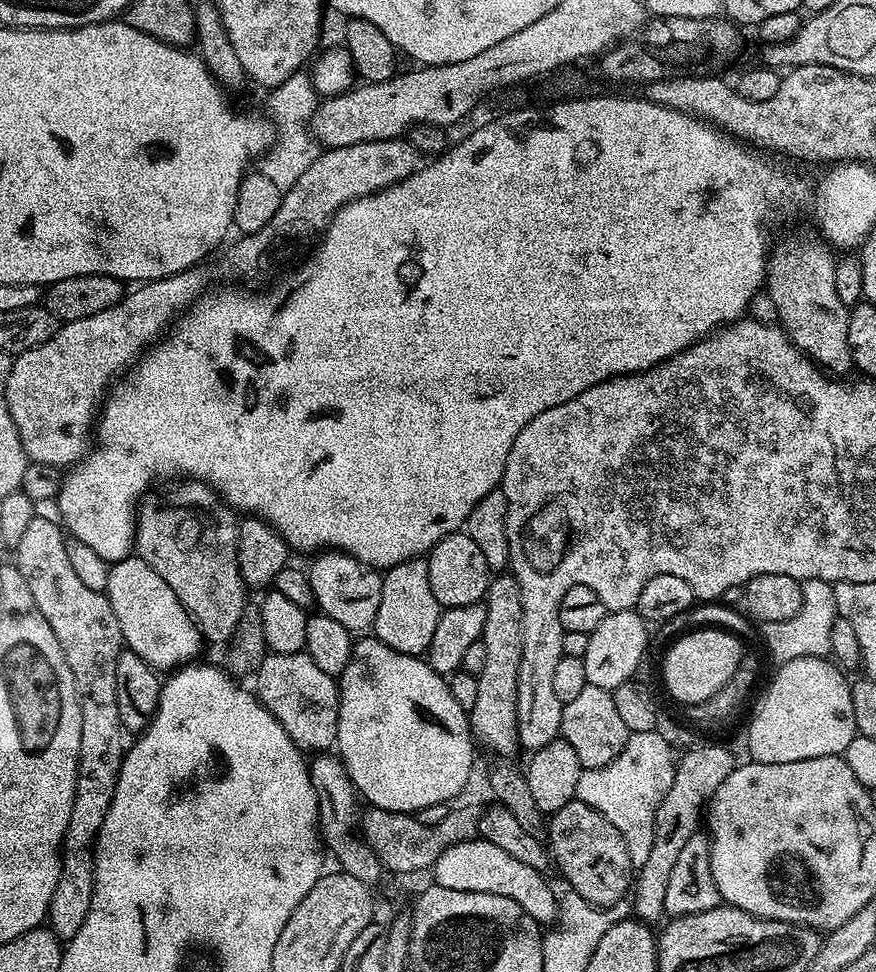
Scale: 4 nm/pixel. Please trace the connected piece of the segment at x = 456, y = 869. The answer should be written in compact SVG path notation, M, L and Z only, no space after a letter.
M483 838L458 842L446 850L442 850L442 858L434 862L430 869L430 876L433 876L435 887L445 888L446 890L466 890L467 892L477 892L478 894L502 894L502 898L510 898L518 902L518 906L530 918L534 918L537 924L548 926L555 921L558 915L558 896L552 893L552 888L547 884L545 873L534 870L534 866L525 866L518 862L511 854L506 854L506 850L501 850L499 846L494 846L494 842Z

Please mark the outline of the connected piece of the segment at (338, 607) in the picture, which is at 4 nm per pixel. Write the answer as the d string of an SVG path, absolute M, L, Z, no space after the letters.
M326 550L319 553L308 566L308 581L311 584L313 601L317 609L351 632L367 631L377 617L378 605L382 596L383 577L373 569L345 552Z

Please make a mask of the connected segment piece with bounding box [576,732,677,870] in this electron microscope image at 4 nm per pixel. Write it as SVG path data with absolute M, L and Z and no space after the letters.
M634 732L614 762L601 768L585 768L580 773L576 799L598 810L598 814L602 814L602 818L622 834L633 869L640 869L654 846L654 818L662 798L666 798L666 790L670 790L670 782L674 782L676 762L673 748L660 734Z

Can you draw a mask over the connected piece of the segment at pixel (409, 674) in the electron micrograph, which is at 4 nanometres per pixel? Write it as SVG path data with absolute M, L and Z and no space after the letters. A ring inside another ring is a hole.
M375 635L364 637L365 640L353 643L350 662L338 678L340 701L335 747L344 769L357 793L373 808L414 814L426 806L452 802L472 776L474 737L469 713L458 706L447 679L439 676L427 659L390 650Z

